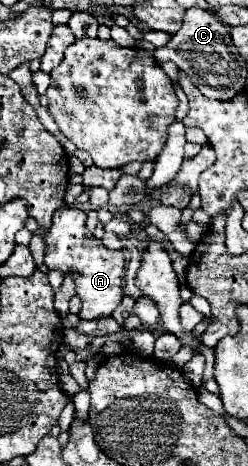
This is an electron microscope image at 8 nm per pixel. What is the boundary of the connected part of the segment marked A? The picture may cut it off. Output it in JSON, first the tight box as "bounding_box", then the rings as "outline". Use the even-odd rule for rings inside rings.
{"bounding_box":[43,208,125,318],"outline":[[[59,208],[53,214],[53,226],[43,234],[45,238],[45,264],[47,268],[61,270],[61,272],[79,272],[79,278],[75,280],[77,284],[77,296],[81,298],[83,306],[79,316],[81,318],[103,318],[109,316],[121,302],[123,298],[123,272],[125,272],[125,254],[121,250],[107,250],[101,240],[87,236],[85,230],[85,212],[79,208]]]}

